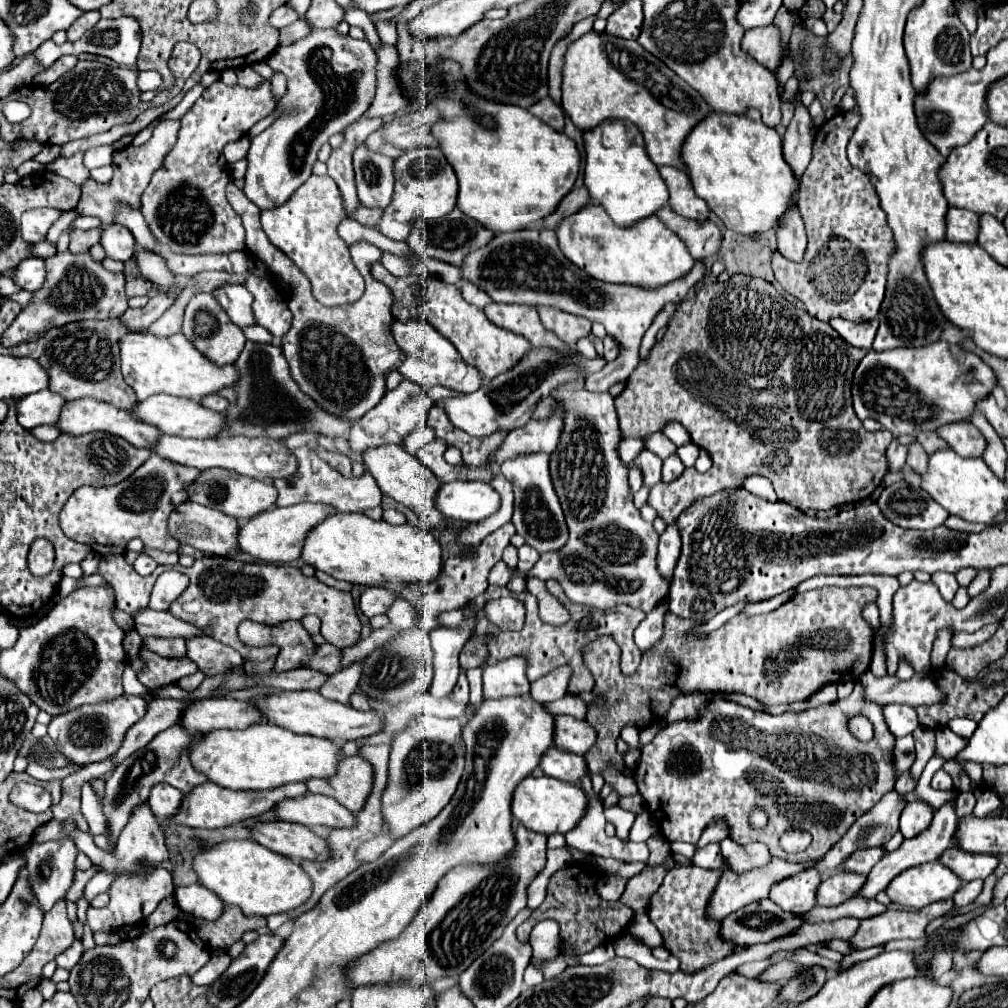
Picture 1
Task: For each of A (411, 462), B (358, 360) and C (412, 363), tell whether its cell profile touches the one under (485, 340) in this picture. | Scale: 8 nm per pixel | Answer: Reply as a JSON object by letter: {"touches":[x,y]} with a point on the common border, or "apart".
{"A":"apart","B":{"touches":[385,284]},"C":{"touches":[447,340]}}

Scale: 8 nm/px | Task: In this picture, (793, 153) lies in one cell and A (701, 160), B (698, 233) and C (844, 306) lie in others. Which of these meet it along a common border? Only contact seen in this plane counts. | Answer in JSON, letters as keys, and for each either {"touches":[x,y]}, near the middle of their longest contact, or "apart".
{"A":{"touches":[787,161]},"B":"apart","C":{"touches":[809,161]}}

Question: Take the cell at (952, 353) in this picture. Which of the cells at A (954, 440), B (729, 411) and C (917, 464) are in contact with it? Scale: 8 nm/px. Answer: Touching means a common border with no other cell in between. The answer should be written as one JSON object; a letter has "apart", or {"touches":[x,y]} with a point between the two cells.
{"A":{"touches":[950,422]},"B":{"touches":[851,385]},"C":{"touches":[906,456]}}

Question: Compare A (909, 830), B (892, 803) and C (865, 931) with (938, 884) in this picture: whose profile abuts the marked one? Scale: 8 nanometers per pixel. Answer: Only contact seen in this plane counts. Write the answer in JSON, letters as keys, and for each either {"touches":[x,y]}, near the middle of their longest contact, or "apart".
{"A":"apart","B":"apart","C":{"touches":[927,905]}}

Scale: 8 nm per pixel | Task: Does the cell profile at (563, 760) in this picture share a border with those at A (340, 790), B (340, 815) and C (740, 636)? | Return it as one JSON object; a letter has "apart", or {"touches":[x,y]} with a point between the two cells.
{"A":"apart","B":"apart","C":{"touches":[585,763]}}

